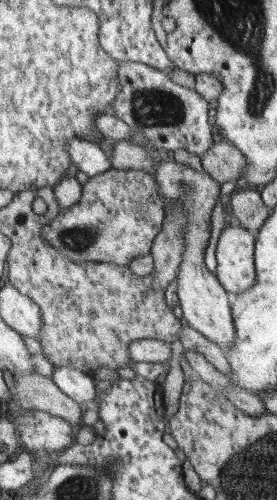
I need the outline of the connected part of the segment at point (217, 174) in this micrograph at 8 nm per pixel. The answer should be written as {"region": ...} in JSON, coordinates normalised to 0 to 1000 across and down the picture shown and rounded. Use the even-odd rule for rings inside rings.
{"region":[[[809,280],[765,286],[765,294],[718,314],[744,346],[773,354],[794,368],[848,366],[852,360],[874,356],[874,342],[895,330],[874,304],[838,284]]]}

